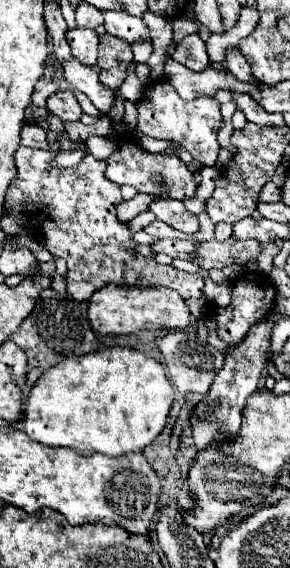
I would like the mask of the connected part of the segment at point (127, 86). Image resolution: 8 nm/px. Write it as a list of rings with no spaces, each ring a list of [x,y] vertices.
[[[136,61],[128,63],[126,79],[124,79],[124,83],[120,85],[120,91],[122,91],[122,95],[124,95],[126,99],[134,101],[134,103],[136,103],[136,99],[140,99],[140,81],[138,81],[138,77],[136,77],[136,65],[138,65]]]

